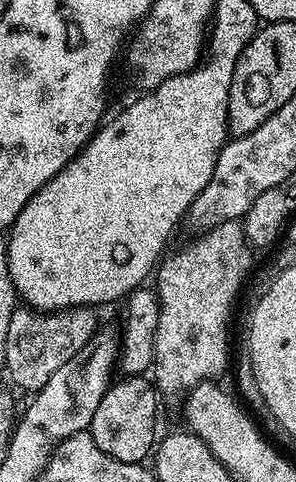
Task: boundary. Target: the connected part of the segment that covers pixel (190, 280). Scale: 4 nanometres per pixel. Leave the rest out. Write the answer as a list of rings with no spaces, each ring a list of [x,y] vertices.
[[[222,221],[217,227],[198,234],[196,241],[179,249],[171,258],[158,266],[159,285],[159,322],[155,340],[155,363],[153,366],[153,384],[160,396],[171,401],[186,398],[193,386],[200,381],[215,381],[227,369],[227,324],[231,321],[231,308],[235,305],[235,296],[251,269],[252,246],[247,243],[247,234],[243,232],[239,221]]]

